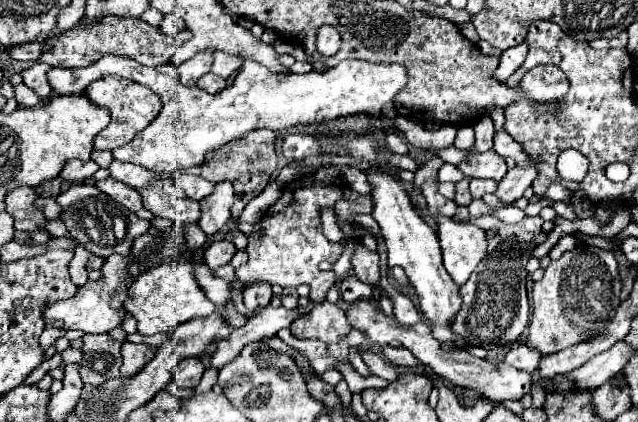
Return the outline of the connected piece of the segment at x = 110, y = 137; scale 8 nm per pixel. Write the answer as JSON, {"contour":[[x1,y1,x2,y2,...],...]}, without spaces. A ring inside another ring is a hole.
{"contour":[[110,75,110,77,94,81,84,93,98,107,110,109,110,115,112,115,109,125,95,137,94,149,116,149,116,147,130,143,136,133,140,133,144,127,148,127,152,123,152,119,158,115,158,111,162,107,158,95,152,89,138,85,134,81,122,79,118,75]]}

